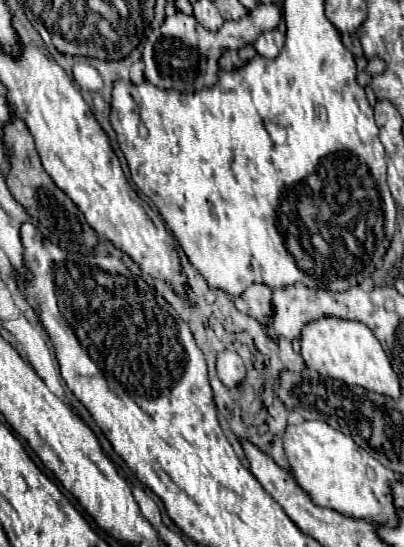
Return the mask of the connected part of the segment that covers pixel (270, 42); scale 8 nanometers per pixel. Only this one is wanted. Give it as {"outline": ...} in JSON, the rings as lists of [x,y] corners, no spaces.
{"outline":[[[278,31],[262,33],[262,35],[256,39],[256,43],[254,43],[256,51],[258,51],[262,57],[266,57],[266,59],[276,59],[276,55],[278,55],[280,49],[282,49],[282,45],[284,45],[284,35],[278,35]]]}

